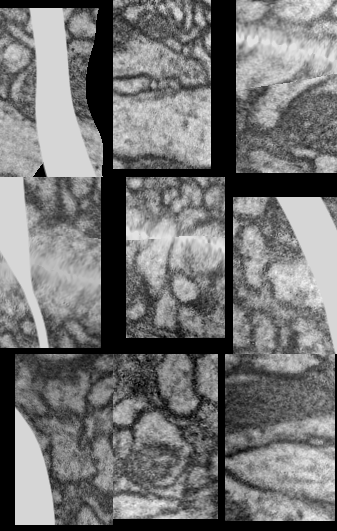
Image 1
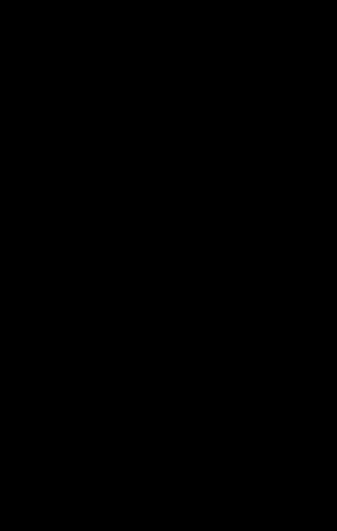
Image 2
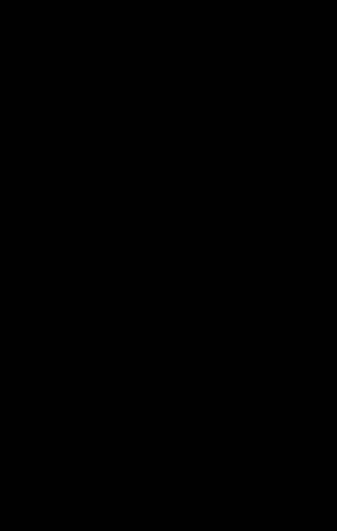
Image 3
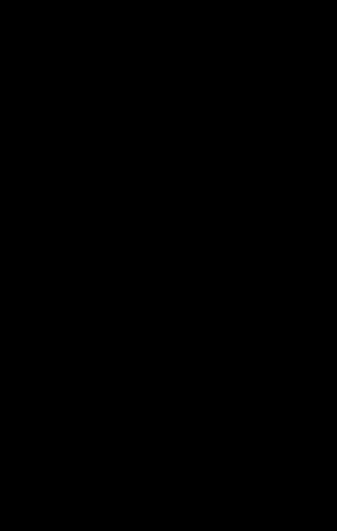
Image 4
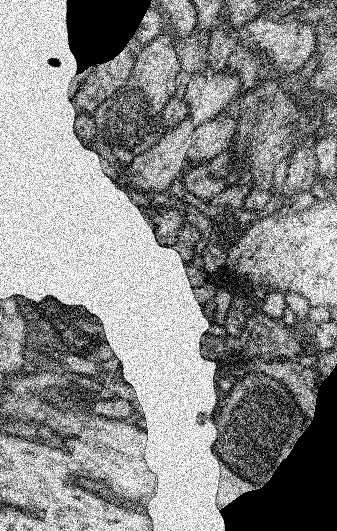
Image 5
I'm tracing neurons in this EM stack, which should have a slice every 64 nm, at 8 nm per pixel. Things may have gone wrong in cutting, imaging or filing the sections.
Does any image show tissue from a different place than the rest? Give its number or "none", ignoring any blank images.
none

